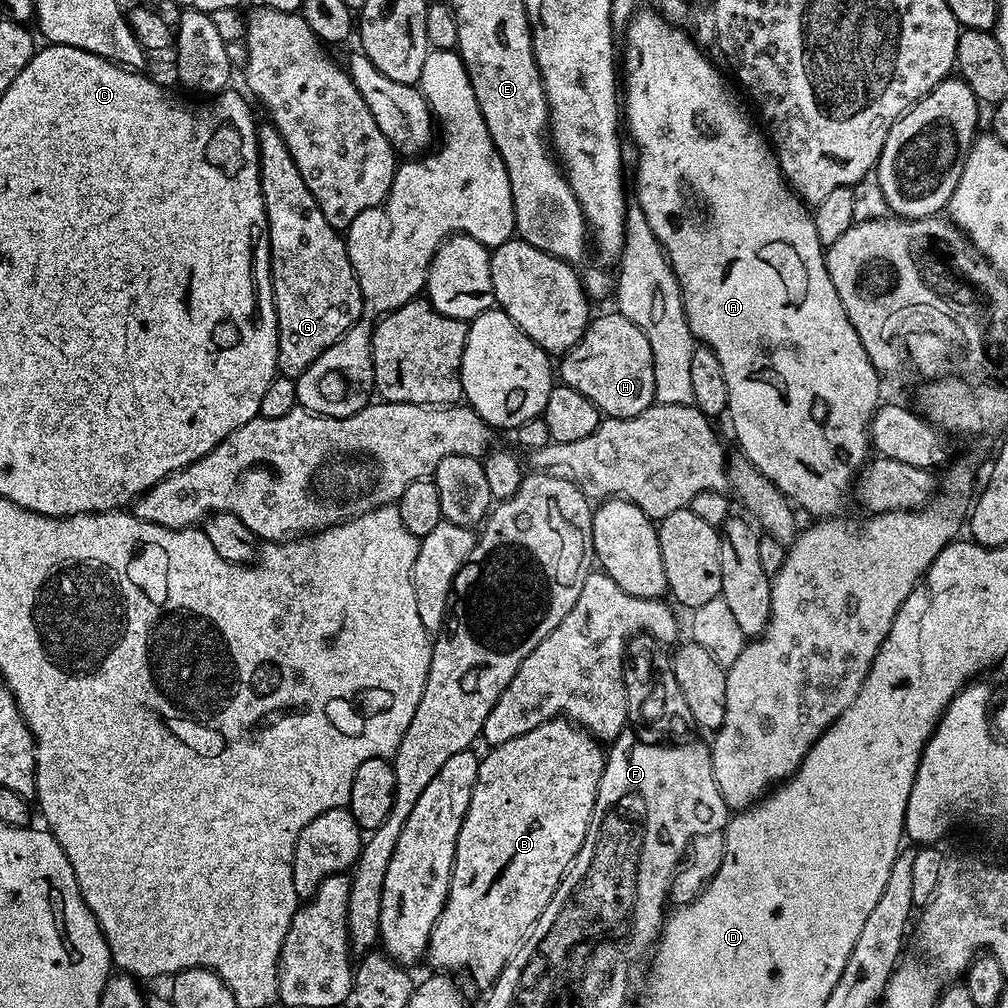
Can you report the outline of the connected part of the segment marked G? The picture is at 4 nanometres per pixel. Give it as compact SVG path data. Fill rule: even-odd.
M271 122L261 123L258 128L260 141L260 193L264 199L264 212L268 215L266 239L272 261L272 297L276 303L276 371L282 377L295 378L318 358L338 338L346 334L350 325L361 319L364 300L360 296L360 287L356 281L356 271L348 257L348 244L345 237L330 222L318 206L306 178L298 174L282 134L278 134L276 125Z

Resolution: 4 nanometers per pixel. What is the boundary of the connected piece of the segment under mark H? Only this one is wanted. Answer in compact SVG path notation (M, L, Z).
M619 311L593 317L583 337L571 350L563 353L561 360L558 364L561 383L584 394L609 419L636 417L655 403L650 342L646 334Z

